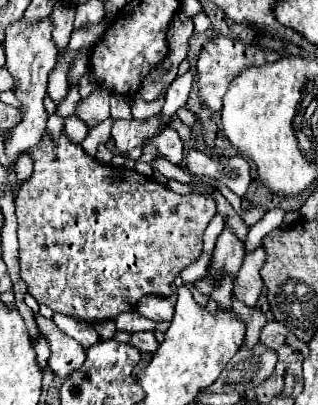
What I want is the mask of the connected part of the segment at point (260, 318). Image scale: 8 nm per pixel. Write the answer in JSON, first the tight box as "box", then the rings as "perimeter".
{"box":[232,294,268,346],"perimeter":[[[232,294],[232,310],[234,310],[234,314],[238,314],[246,322],[246,340],[244,340],[244,344],[254,346],[260,338],[260,332],[262,332],[264,324],[268,322],[268,316],[262,314],[258,308],[244,306],[238,298],[234,298],[234,294]]]}

